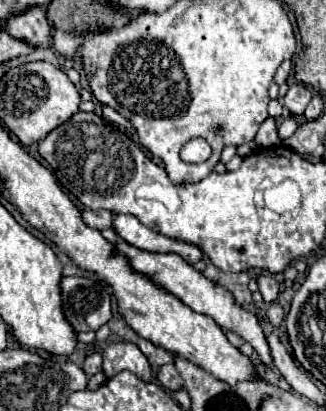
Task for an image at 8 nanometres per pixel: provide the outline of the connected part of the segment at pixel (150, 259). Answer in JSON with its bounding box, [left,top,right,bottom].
[117,242,273,364]

